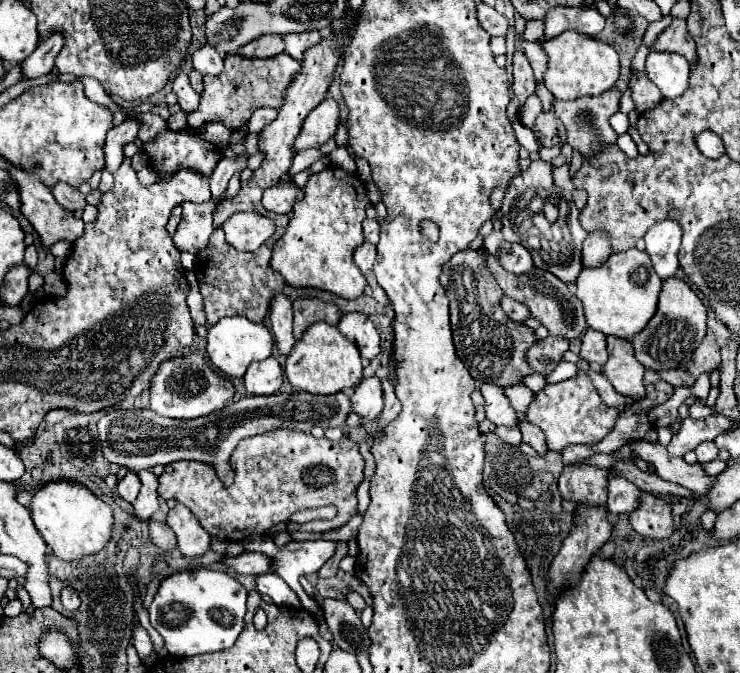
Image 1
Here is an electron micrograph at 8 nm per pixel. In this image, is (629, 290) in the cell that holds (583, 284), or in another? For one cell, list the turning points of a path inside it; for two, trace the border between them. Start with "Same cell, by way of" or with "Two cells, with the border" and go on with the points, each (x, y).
Same cell, by way of (606, 284)

